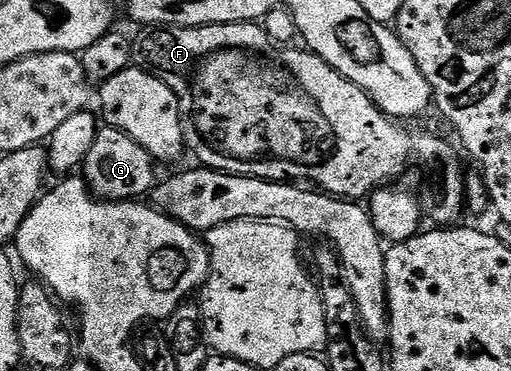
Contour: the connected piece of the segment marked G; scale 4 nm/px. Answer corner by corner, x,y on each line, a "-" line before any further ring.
104,127
97,132
90,155
86,155
82,176
95,196
105,201
131,201
151,194
158,181
155,167
154,158
142,146
134,143
130,135

